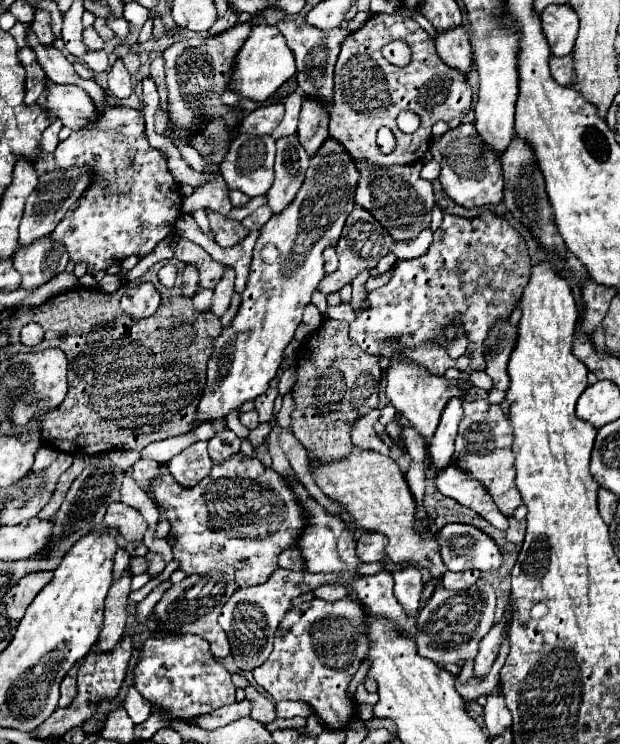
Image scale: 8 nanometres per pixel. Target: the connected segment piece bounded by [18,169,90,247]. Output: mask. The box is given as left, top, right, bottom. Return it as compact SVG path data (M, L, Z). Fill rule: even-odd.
M52 169L52 171L40 173L40 181L26 201L24 217L20 223L18 245L26 247L38 239L48 237L54 231L54 227L60 223L60 219L66 215L66 211L78 201L78 197L82 195L82 191L88 185L90 185L90 173L86 169L66 169L66 171L64 169Z

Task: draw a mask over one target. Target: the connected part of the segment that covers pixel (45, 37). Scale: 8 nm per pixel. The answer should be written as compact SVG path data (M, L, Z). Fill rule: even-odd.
M42 9L36 11L34 21L30 25L30 31L36 33L36 37L40 39L40 43L44 43L46 47L52 45L54 37L52 37L52 29L50 29L50 15L46 11L42 11Z

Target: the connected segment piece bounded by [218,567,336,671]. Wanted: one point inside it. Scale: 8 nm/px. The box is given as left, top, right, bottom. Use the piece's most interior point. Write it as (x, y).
(250, 617)

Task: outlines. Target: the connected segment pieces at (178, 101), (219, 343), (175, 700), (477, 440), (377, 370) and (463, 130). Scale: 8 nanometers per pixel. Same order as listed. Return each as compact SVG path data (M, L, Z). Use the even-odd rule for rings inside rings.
M238 23L218 35L206 37L204 45L194 45L194 37L192 37L192 39L176 41L172 47L168 47L164 51L168 113L170 113L170 123L164 131L164 135L174 143L174 147L180 151L182 159L194 171L202 173L208 167L208 161L204 157L200 157L200 153L196 153L196 147L192 147L192 143L176 143L176 139L172 139L172 123L176 123L176 127L180 127L180 135L184 135L184 131L190 131L192 127L200 127L200 123L208 123L208 119L224 119L228 129L236 129L240 125L244 109L228 107L220 99L222 99L222 93L230 89L228 83L234 73L236 55L242 49L244 41L248 39L252 27L254 27L252 23Z
M328 137L320 151L310 157L310 167L296 199L280 215L272 215L260 229L240 311L232 325L214 341L214 355L208 361L208 381L194 427L216 417L226 417L228 411L240 407L244 401L256 399L276 377L284 347L292 341L312 291L324 279L322 251L336 247L344 221L354 207L356 183L358 171L350 153L338 139Z
M196 635L150 637L134 667L134 687L144 699L172 711L180 719L196 721L200 715L236 701L236 687L226 667L210 653L210 643Z
M486 399L476 401L464 401L464 417L460 421L458 437L456 437L456 451L454 451L454 463L472 473L474 479L480 479L480 483L488 489L492 495L496 507L502 515L512 517L514 511L522 505L522 497L514 485L514 455L512 455L512 429L510 423L502 411L500 405L492 405Z
M326 319L300 347L296 355L296 383L292 387L294 411L292 431L306 447L308 455L318 463L332 463L346 459L352 453L350 431L352 425L374 407L378 407L378 387L382 367L378 357L362 351L348 337L348 323Z
M462 123L432 141L432 159L442 167L440 183L448 197L464 207L484 207L502 201L502 167L496 155L478 137L472 123Z

